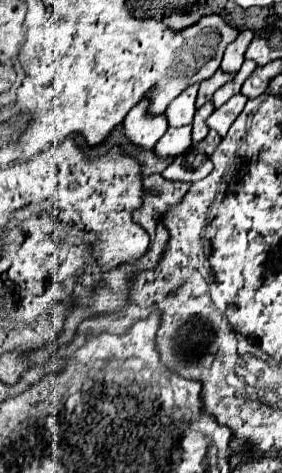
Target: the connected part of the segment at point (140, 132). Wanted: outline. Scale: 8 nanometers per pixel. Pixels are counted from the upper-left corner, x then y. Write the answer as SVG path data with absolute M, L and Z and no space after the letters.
M148 99L140 101L134 109L130 109L126 119L122 121L122 133L126 141L144 151L152 149L168 129L164 115L148 117L146 107L148 107Z

